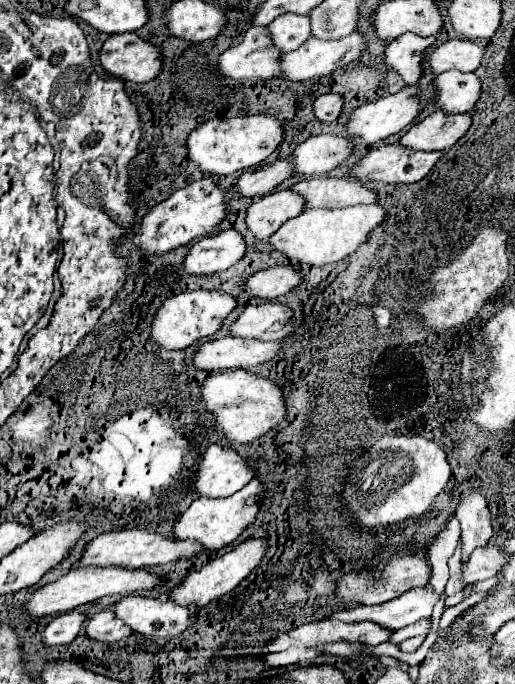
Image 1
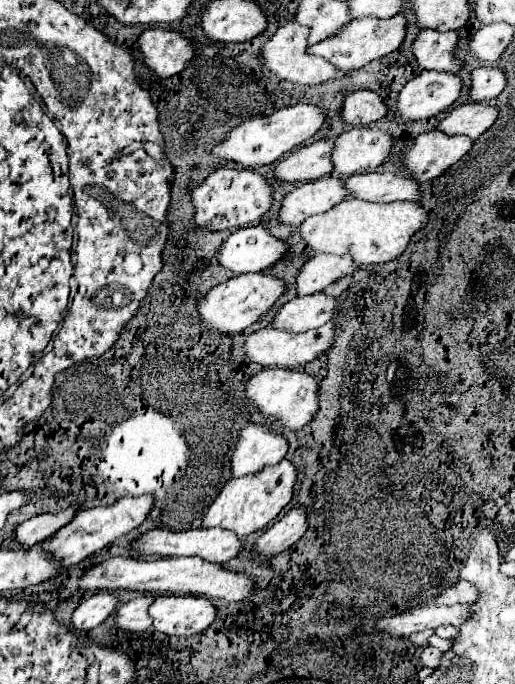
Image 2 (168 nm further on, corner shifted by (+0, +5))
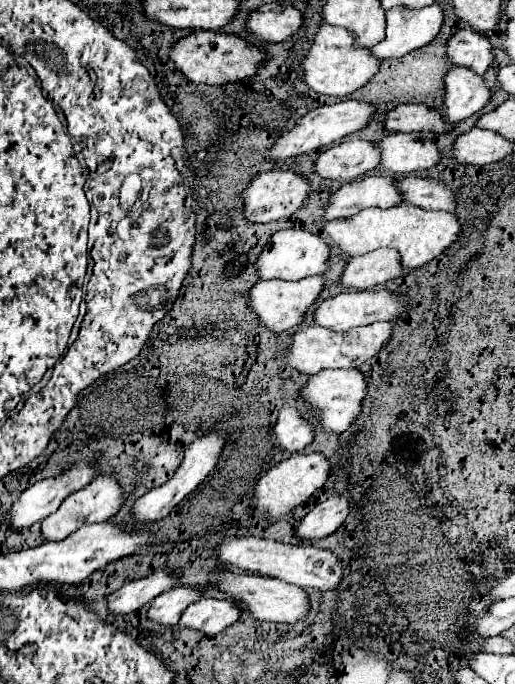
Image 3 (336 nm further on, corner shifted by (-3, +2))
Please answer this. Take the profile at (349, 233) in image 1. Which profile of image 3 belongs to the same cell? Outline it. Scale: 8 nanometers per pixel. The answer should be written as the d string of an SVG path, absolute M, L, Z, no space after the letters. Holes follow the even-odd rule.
M399 204L393 208L367 208L351 218L331 220L323 226L323 234L337 246L345 256L361 256L377 248L393 248L399 252L403 266L409 270L423 266L437 258L459 234L461 226L451 212L421 210L411 204Z

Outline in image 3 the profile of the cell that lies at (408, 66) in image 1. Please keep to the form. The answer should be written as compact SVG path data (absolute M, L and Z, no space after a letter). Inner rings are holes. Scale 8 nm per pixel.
M457 30L447 40L447 58L455 66L465 66L469 70L475 70L475 74L483 74L491 62L493 62L493 46L485 36L481 36L475 30Z

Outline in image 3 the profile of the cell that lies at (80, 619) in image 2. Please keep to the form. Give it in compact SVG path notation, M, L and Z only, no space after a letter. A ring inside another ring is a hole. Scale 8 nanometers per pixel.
M157 570L145 578L139 578L131 584L125 584L123 588L111 592L107 600L107 610L113 616L129 614L139 610L141 606L149 604L155 596L159 596L165 590L171 590L177 584L177 578L171 576L165 570Z

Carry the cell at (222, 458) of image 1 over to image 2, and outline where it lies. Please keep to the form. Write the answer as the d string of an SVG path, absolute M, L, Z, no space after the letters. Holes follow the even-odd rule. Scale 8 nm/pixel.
M248 425L236 443L232 457L232 475L242 477L260 471L260 467L276 465L288 453L284 435L274 433L268 425Z

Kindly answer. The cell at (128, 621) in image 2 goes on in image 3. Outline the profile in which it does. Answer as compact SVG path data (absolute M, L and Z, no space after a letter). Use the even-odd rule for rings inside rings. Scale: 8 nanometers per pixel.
M179 586L169 592L159 594L147 610L147 618L151 622L163 626L175 626L181 612L201 598L201 586Z

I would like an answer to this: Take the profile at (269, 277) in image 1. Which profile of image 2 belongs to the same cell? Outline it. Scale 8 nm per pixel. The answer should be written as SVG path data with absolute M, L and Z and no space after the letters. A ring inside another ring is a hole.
M316 255L308 263L304 263L302 271L298 273L296 285L298 295L310 295L326 289L334 281L354 275L360 265L352 259L352 255Z

